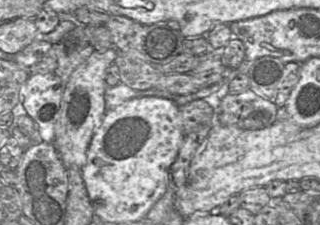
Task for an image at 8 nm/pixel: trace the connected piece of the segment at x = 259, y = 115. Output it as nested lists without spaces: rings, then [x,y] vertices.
[[[253,89],[239,94],[228,93],[220,105],[219,122],[223,126],[235,126],[257,130],[272,126],[278,121],[278,107]]]

